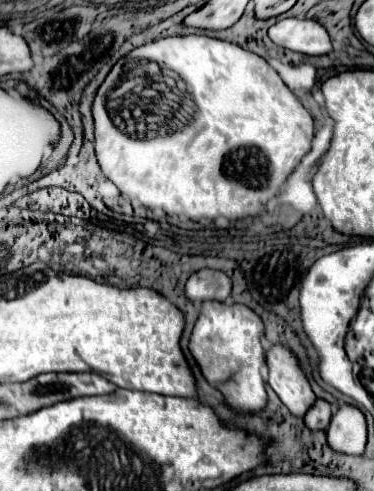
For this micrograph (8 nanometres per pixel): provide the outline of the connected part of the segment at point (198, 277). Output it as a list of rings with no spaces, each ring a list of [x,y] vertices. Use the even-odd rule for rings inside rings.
[[[199,270],[187,280],[185,294],[191,302],[199,304],[203,300],[221,300],[225,302],[231,294],[233,282],[231,278],[221,270]]]

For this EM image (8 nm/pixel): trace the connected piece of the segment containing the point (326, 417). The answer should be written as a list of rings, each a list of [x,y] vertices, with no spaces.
[[[317,398],[313,402],[313,406],[305,414],[305,424],[309,428],[323,430],[323,428],[327,428],[329,420],[331,420],[331,404],[327,400],[323,400],[323,398]]]

